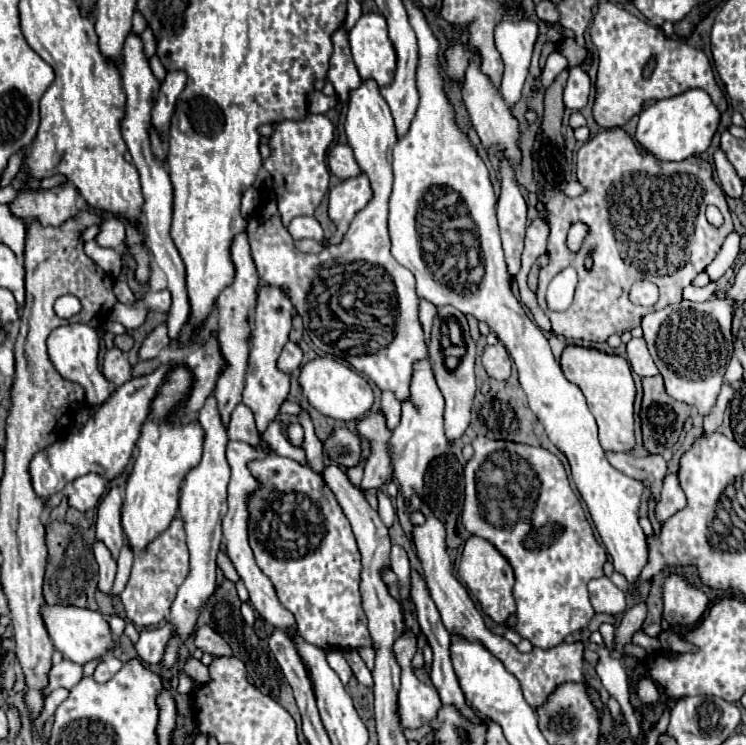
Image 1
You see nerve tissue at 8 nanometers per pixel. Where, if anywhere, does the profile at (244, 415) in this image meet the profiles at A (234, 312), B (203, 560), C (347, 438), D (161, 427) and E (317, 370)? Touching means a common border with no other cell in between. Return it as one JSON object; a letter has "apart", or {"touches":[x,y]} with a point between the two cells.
{"A":{"touches":[232,411]},"B":{"touches":[226,432]},"C":"apart","D":"apart","E":"apart"}

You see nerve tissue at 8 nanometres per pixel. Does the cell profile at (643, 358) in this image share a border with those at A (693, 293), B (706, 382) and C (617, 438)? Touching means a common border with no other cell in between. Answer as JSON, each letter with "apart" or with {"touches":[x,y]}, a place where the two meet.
{"A":"apart","B":{"touches":[650,355]},"C":{"touches":[629,363]}}

